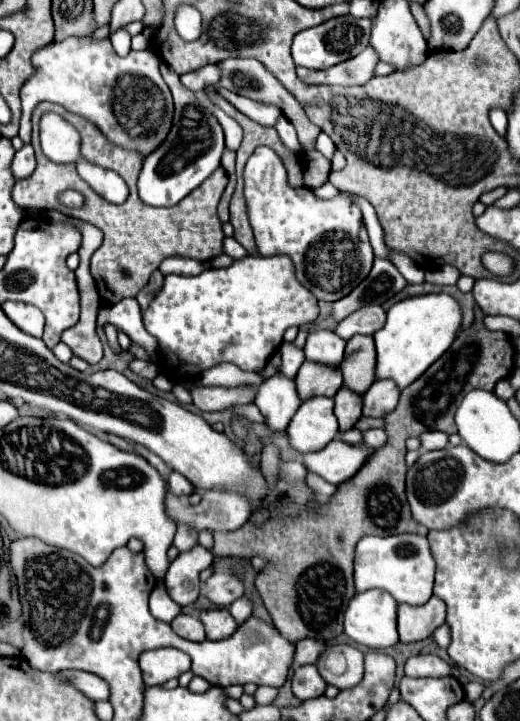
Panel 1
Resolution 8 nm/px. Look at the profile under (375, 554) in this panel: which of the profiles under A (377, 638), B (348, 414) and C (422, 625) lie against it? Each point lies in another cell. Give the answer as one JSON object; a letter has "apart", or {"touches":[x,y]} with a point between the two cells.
{"A":{"touches":[383,590]},"B":"apart","C":{"touches":[417,604]}}

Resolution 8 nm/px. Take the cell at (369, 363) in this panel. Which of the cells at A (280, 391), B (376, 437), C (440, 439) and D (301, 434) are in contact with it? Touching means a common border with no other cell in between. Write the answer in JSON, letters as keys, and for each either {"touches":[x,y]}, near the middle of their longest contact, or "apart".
{"A":"apart","B":"apart","C":"apart","D":"apart"}

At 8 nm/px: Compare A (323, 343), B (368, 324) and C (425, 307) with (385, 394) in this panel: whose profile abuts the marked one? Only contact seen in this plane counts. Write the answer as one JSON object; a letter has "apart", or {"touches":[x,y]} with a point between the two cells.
{"A":"apart","B":"apart","C":{"touches":[392,381]}}

